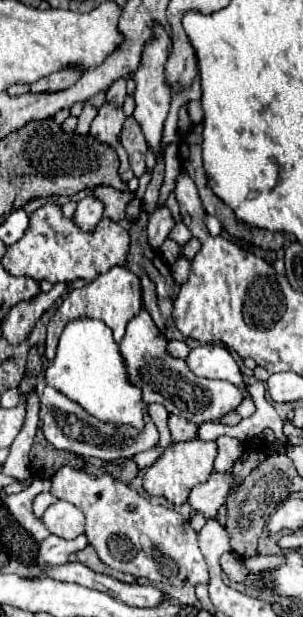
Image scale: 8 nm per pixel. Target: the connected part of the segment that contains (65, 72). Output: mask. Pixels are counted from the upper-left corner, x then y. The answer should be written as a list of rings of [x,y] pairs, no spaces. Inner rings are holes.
[[[67,66],[63,70],[57,70],[41,80],[37,80],[35,84],[31,84],[31,92],[55,92],[55,90],[65,90],[69,86],[73,86],[79,78],[81,78],[83,70],[75,68],[75,66]]]

